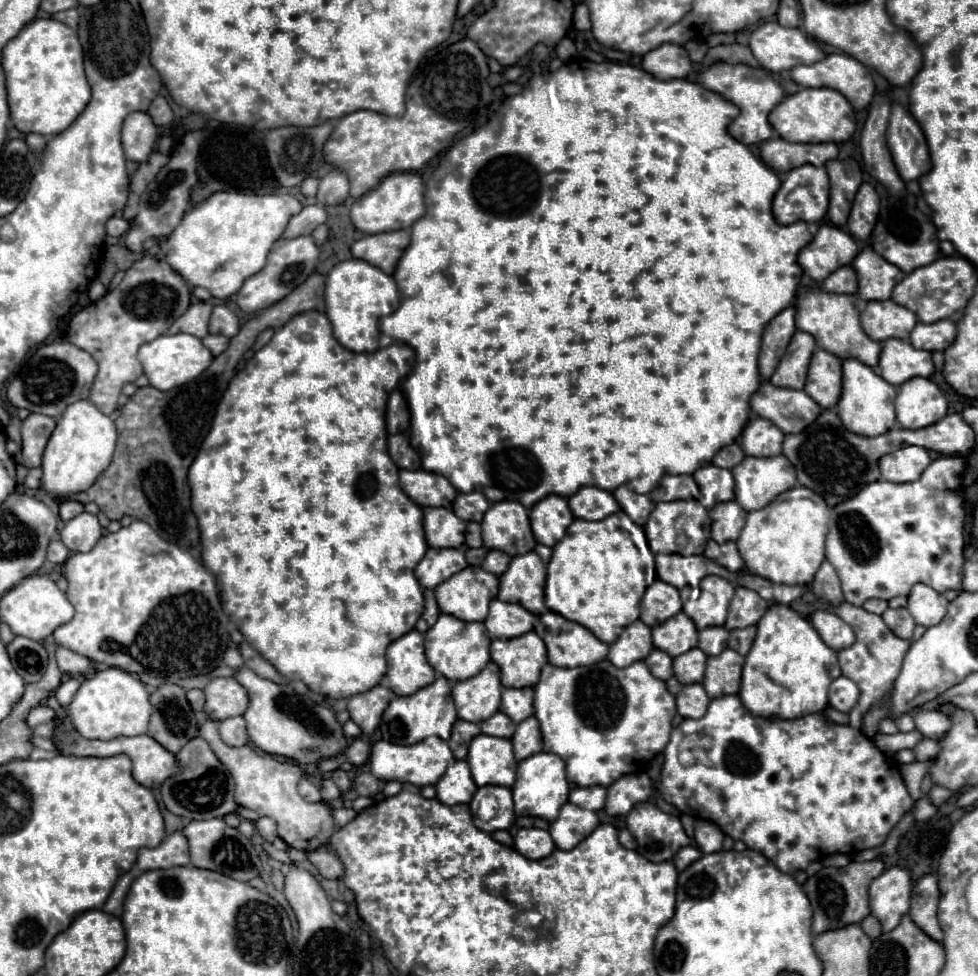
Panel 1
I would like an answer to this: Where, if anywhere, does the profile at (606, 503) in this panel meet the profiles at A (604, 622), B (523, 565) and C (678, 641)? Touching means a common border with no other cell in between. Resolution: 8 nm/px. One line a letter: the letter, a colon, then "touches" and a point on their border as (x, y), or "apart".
A: touches (597, 520)
B: apart
C: apart

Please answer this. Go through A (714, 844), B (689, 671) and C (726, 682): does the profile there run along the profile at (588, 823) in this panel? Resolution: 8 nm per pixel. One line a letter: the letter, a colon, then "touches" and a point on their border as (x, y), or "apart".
A: apart
B: apart
C: apart

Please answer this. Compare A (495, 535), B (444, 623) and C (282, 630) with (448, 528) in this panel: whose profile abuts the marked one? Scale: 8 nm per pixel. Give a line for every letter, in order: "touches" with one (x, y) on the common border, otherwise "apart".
A: apart
B: apart
C: touches (423, 528)

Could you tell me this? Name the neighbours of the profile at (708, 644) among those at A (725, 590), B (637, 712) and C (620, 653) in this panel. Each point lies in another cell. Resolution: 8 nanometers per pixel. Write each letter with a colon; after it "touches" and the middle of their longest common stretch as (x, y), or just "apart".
A: touches (711, 626)
B: apart
C: apart

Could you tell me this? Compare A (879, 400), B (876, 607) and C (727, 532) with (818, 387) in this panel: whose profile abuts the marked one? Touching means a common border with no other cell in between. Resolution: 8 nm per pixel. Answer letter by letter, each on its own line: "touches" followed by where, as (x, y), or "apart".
A: touches (841, 383)
B: apart
C: apart

